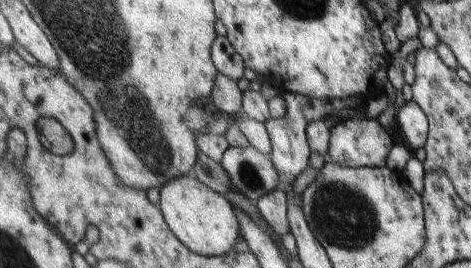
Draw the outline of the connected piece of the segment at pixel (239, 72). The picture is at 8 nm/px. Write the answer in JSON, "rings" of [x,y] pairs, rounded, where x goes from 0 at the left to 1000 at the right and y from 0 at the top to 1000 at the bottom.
{"rings":[[[463,134],[456,149],[450,216],[467,280],[482,284],[497,306],[510,306],[522,291],[522,235],[514,205],[480,134]]]}

